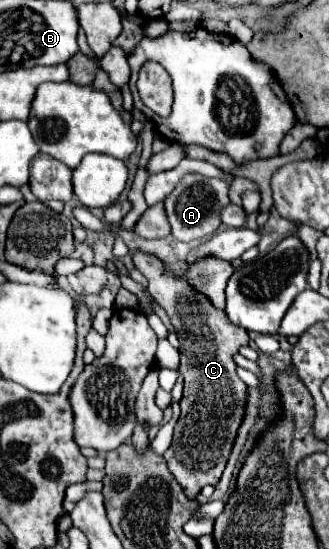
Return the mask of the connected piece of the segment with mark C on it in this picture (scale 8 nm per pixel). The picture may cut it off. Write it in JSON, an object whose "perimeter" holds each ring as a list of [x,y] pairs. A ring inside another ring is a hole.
{"perimeter":[[[144,253],[132,255],[138,271],[148,279],[148,293],[168,313],[172,327],[180,339],[180,367],[184,379],[184,395],[180,401],[180,419],[174,439],[164,459],[188,497],[196,497],[204,485],[216,485],[224,473],[230,449],[234,447],[238,429],[244,421],[248,387],[236,373],[234,355],[240,347],[250,345],[248,333],[232,327],[224,311],[216,311],[204,295],[192,291],[184,279],[164,273],[162,263]]]}

